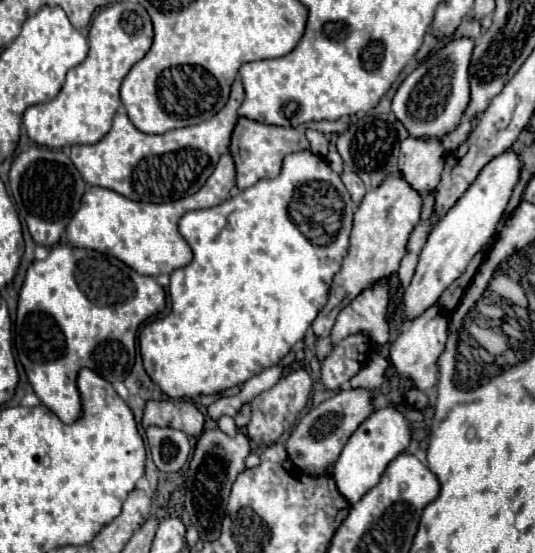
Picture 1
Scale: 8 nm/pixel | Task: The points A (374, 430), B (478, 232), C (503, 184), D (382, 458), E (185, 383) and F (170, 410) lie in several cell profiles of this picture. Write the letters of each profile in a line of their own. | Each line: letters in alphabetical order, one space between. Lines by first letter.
A D
B C
E
F

